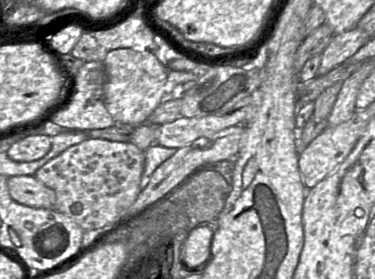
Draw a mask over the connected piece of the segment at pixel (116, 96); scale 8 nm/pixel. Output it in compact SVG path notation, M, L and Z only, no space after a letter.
M119 48L107 53L105 105L118 126L139 126L165 100L167 68L149 51Z

